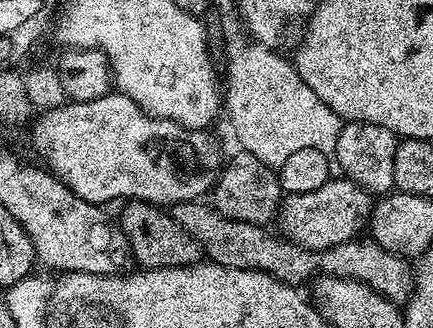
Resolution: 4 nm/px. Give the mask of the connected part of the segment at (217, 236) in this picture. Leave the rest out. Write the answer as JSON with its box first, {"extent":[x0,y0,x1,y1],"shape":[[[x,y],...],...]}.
{"extent":[171,203,415,304],"shape":[[[175,203],[171,208],[171,215],[197,240],[206,257],[222,267],[265,271],[266,274],[296,288],[318,274],[352,278],[370,285],[396,304],[406,303],[414,289],[415,272],[412,265],[410,268],[404,257],[381,248],[372,238],[358,238],[354,242],[346,242],[321,251],[303,249],[282,237],[275,238],[266,227],[225,218],[215,211],[214,207],[203,204],[205,203]]]}

